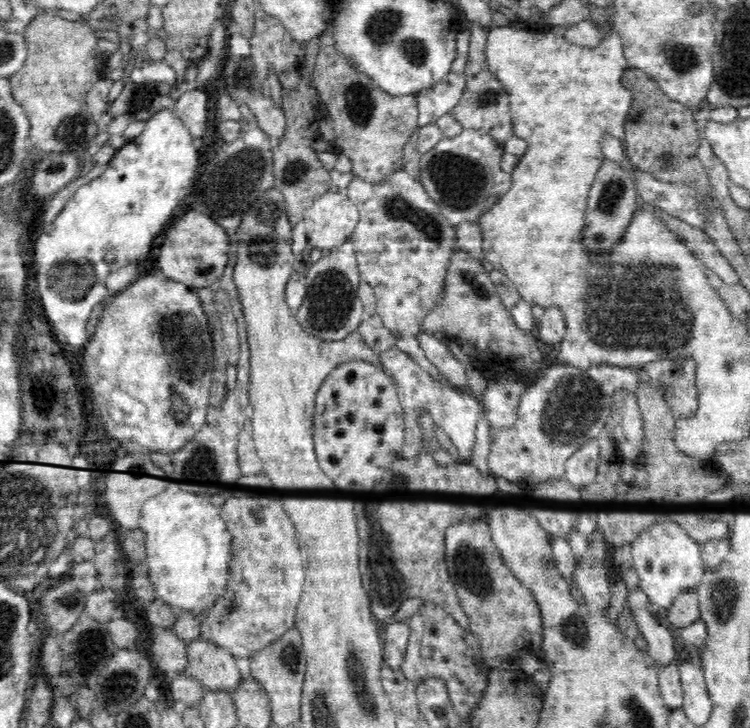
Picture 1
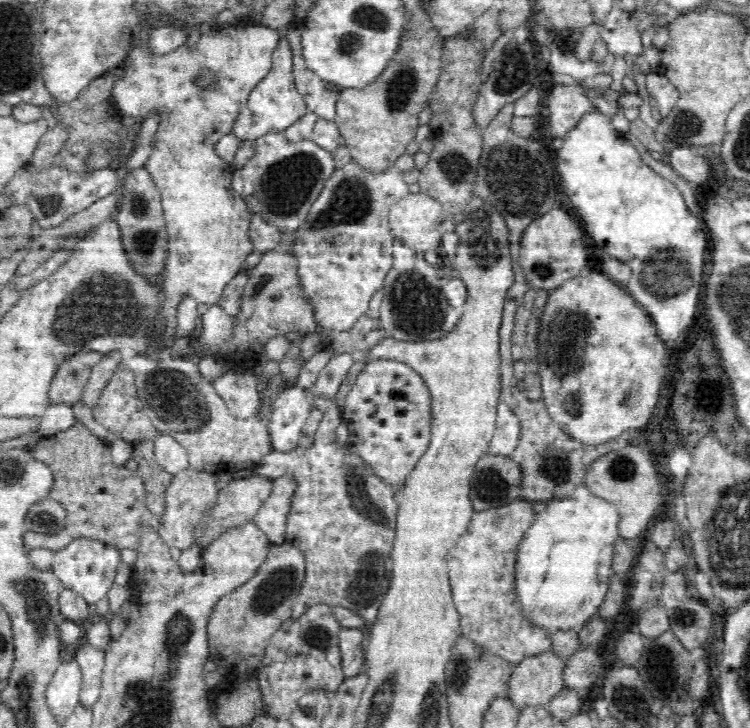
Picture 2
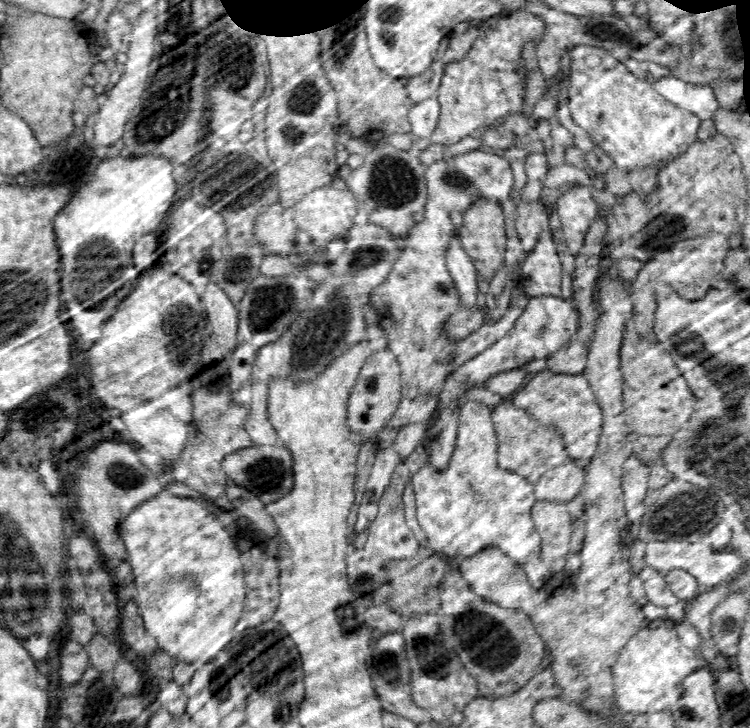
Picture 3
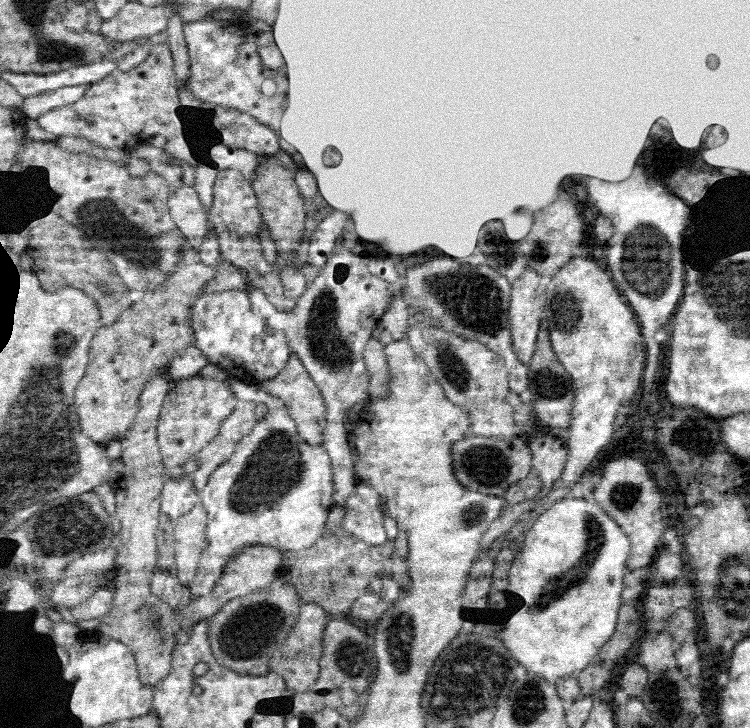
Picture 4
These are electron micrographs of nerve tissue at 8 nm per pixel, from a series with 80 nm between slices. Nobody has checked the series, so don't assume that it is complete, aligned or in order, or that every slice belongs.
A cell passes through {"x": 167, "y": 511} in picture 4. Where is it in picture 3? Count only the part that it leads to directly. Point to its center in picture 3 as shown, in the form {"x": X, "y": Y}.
{"x": 563, "y": 483}

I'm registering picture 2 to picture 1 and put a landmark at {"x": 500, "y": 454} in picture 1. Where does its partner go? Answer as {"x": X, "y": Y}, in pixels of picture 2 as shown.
{"x": 250, "y": 444}

